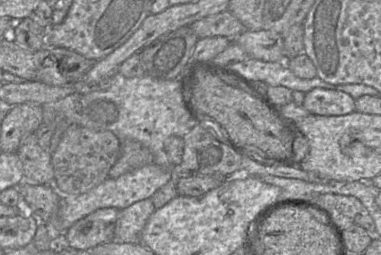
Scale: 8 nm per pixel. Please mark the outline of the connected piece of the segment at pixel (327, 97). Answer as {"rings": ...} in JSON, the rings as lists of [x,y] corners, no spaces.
{"rings":[[[322,88],[307,92],[302,105],[312,115],[340,116],[355,111],[355,99],[352,96]]]}

